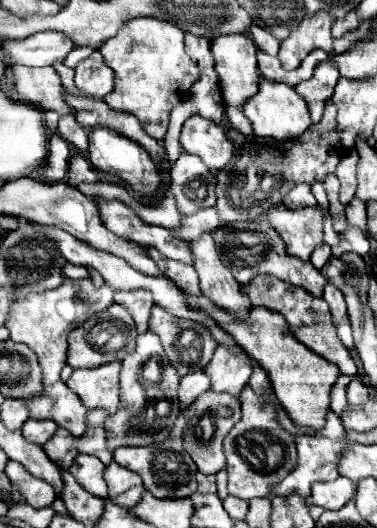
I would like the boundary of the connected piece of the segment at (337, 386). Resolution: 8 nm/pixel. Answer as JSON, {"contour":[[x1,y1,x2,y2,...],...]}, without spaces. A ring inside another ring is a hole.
{"contour":[[340,375,340,379,336,379,336,383,332,385,332,395,330,395,330,409,334,413,342,413,344,407,346,407,346,387,350,383,350,377,346,375]]}

